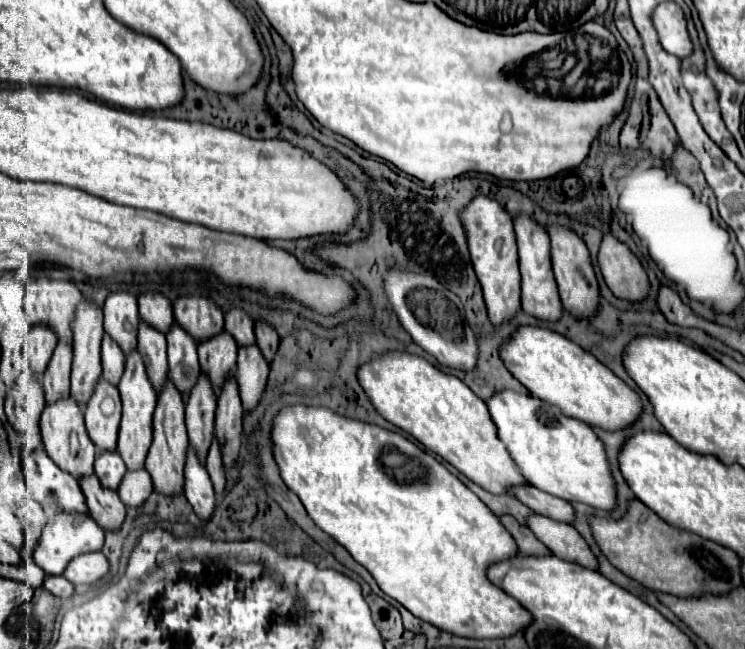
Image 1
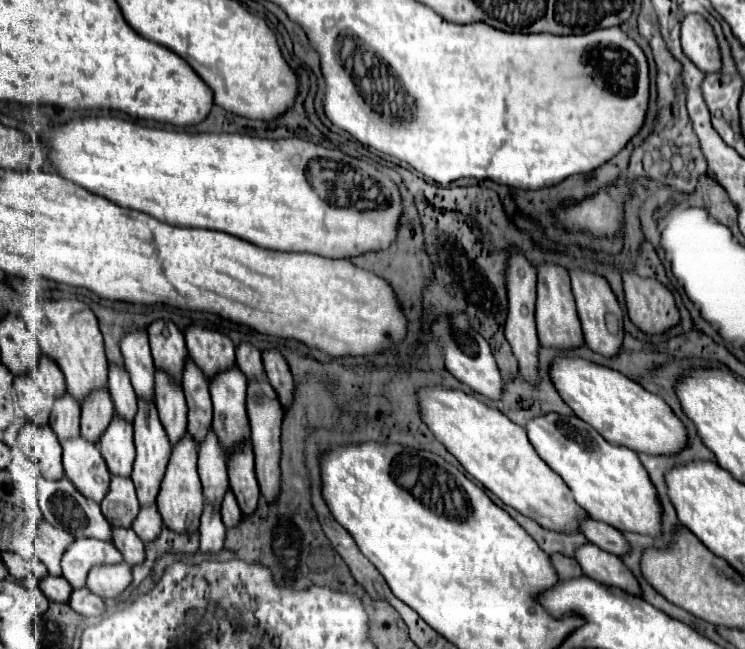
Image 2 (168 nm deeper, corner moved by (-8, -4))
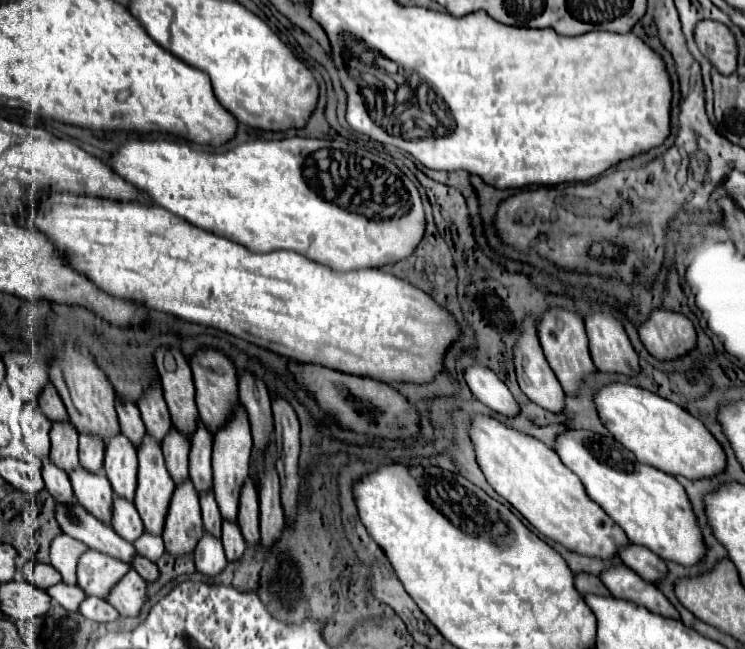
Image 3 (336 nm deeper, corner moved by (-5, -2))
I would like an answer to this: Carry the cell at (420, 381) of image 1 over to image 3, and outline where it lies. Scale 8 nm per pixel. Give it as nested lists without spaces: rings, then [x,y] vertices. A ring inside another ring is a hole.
[[[475,416],[471,424],[471,438],[477,452],[477,462],[487,482],[513,508],[517,508],[543,536],[569,548],[571,552],[609,560],[621,550],[621,542],[631,542],[619,526],[585,494],[585,486],[573,474],[555,450],[533,436],[507,428],[495,418]]]

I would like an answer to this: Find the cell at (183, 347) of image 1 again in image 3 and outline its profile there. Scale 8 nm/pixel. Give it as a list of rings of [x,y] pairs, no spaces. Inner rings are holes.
[[[201,422],[191,438],[191,452],[189,452],[189,476],[199,494],[205,494],[205,490],[209,490],[209,486],[213,484],[211,450],[213,450],[213,438]]]

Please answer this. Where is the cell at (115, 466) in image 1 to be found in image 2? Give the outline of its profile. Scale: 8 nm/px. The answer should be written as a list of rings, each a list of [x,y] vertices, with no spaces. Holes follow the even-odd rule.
[[[112,476],[108,494],[100,502],[100,506],[110,524],[128,528],[140,510],[132,480],[124,476]]]

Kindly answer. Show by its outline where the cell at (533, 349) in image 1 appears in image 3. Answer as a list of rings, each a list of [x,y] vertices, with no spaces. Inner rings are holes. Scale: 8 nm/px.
[[[631,384],[603,386],[595,396],[595,404],[607,430],[627,450],[631,450],[639,462],[673,476],[685,476],[689,480],[713,478],[725,472],[727,456],[723,446],[703,426],[701,420],[691,416],[681,406]]]

